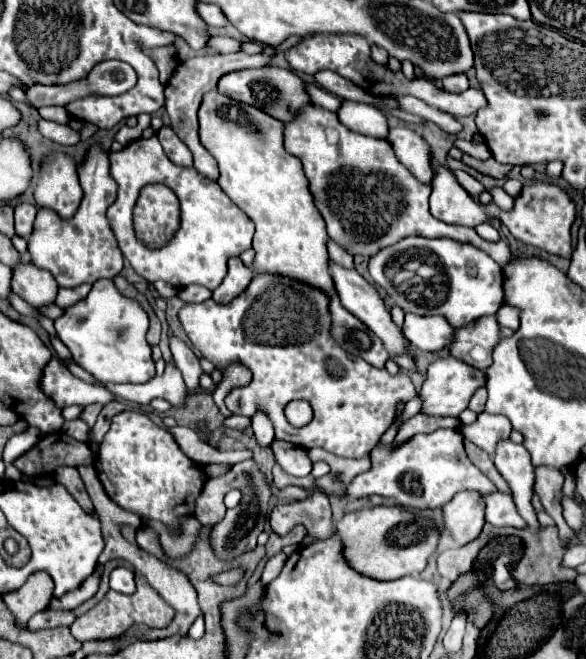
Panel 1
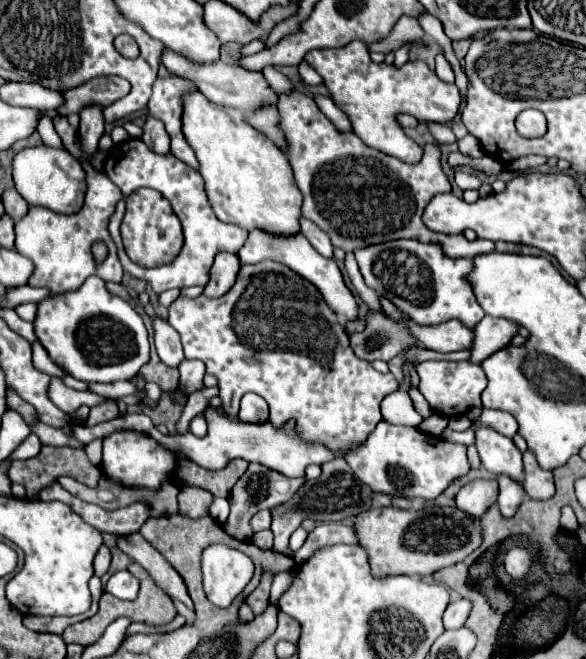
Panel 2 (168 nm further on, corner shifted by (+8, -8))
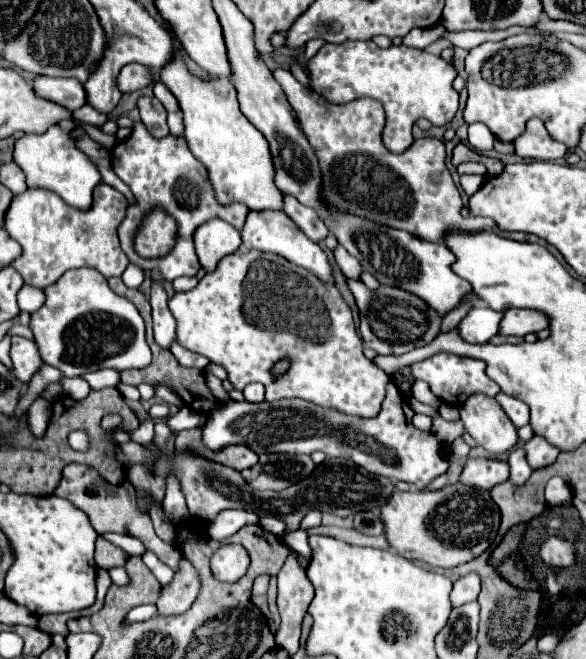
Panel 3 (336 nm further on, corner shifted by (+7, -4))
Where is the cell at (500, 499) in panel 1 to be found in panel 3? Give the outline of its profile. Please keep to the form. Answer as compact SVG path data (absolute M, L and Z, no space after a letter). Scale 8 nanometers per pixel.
M515 448L509 454L509 468L511 468L509 480L511 480L513 486L521 486L521 484L525 484L525 480L529 480L533 470L529 468L529 464L525 460L525 450L523 448Z

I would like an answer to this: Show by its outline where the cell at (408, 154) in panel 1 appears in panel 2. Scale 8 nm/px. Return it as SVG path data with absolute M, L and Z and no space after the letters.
M354 40L344 48L310 50L304 60L322 76L330 98L342 112L346 112L354 132L362 138L362 142L404 162L416 162L422 158L423 150L422 146L405 135L403 128L396 122L398 114L412 114L424 122L452 122L460 108L458 88L438 80L426 62L406 62L400 68L384 62L374 64L366 44L360 40Z

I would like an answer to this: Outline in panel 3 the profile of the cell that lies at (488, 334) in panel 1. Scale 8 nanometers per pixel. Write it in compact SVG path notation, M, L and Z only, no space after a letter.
M509 308L505 310L501 324L499 324L499 334L501 336L525 336L529 332L539 332L547 328L549 320L545 314L535 312L535 310L517 310Z

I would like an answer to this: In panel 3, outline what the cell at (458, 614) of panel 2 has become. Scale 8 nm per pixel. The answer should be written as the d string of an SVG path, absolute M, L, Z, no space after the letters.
M467 574L453 584L451 604L453 604L453 608L459 608L463 604L475 602L477 596L479 596L479 576L477 574Z

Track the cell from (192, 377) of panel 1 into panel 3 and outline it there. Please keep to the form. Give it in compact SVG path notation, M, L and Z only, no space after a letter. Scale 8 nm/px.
M153 284L151 288L151 308L153 308L153 332L155 332L155 342L169 350L171 344L177 340L177 322L167 306L167 294L159 284Z

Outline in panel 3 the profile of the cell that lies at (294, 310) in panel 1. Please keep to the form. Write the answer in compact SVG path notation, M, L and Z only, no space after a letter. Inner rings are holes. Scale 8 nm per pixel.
M247 250L243 254L235 252L231 256L225 256L217 270L213 274L205 274L199 284L189 290L189 292L177 292L171 300L169 300L169 308L173 312L173 316L177 318L177 342L191 350L191 352L197 352L197 354L203 354L205 358L209 358L213 364L219 364L227 370L227 376L229 376L229 382L233 384L235 390L243 390L247 384L251 382L261 382L265 386L265 400L267 402L273 402L273 400L281 400L281 398L301 398L301 400L307 400L307 402L313 402L321 408L333 408L333 410L339 410L339 412L345 412L349 416L361 416L361 418L373 418L379 414L381 410L381 402L385 400L385 388L387 384L391 382L389 380L389 374L383 372L377 364L373 364L371 360L365 358L363 354L363 340L361 336L355 332L355 326L353 326L353 316L351 316L351 310L349 306L345 304L345 300L341 298L339 290L333 286L333 284L323 284L315 274L311 274L309 270L305 268L299 268L291 262L287 262L285 258L277 256L277 254L265 254L265 252L259 252L259 250ZM283 358L289 358L289 376L271 376L271 370L273 366L283 360Z

